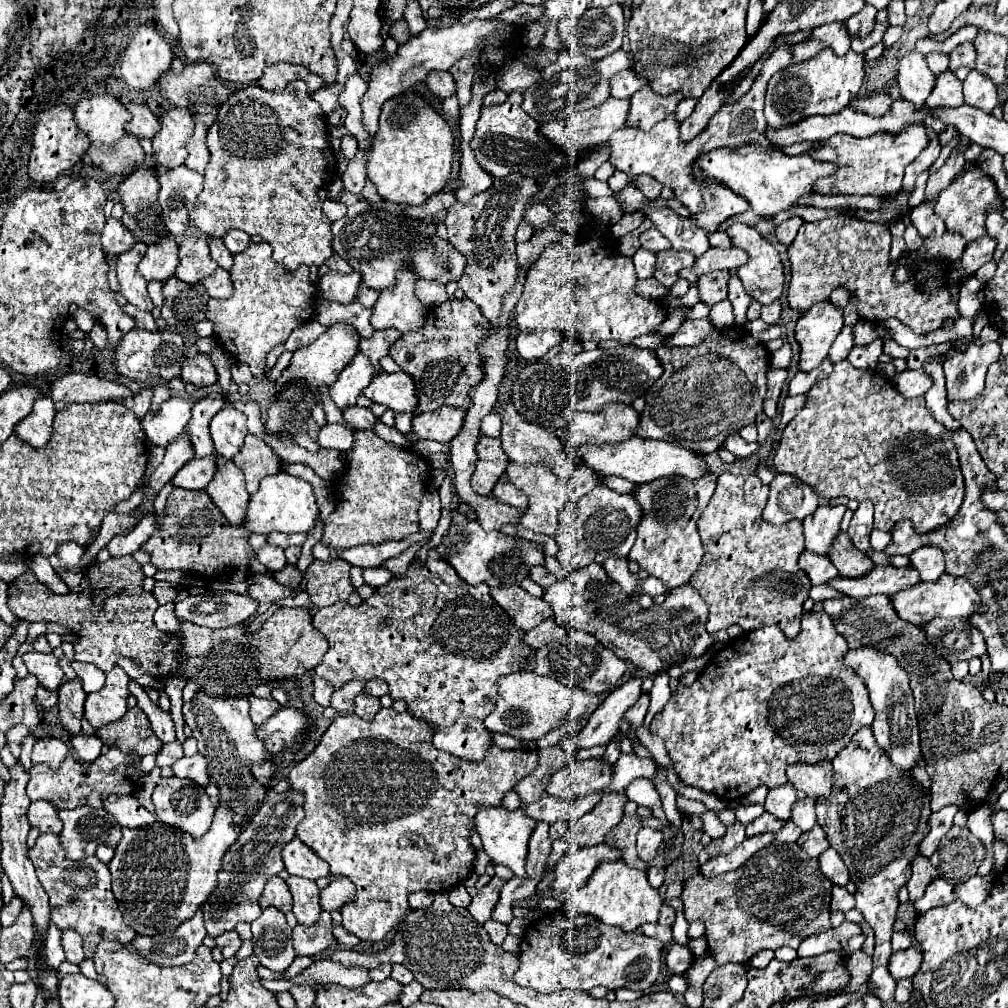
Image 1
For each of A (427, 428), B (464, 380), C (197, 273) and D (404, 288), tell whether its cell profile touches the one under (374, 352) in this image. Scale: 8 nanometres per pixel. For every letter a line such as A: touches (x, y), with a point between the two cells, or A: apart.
A: apart
B: touches (392, 344)
C: apart
D: touches (389, 329)

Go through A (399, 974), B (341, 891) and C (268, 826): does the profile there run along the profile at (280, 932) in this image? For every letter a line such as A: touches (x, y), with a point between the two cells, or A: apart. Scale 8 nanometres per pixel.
A: apart
B: apart
C: touches (257, 917)

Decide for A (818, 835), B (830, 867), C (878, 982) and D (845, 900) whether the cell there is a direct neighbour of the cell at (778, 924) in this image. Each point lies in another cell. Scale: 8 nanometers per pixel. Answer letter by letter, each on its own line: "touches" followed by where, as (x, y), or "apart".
A: touches (804, 852)
B: touches (823, 872)
C: apart
D: touches (830, 899)

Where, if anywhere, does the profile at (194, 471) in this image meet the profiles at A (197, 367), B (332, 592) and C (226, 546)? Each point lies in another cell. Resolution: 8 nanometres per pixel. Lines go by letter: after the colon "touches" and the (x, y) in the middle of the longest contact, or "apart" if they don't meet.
A: apart
B: apart
C: touches (190, 489)

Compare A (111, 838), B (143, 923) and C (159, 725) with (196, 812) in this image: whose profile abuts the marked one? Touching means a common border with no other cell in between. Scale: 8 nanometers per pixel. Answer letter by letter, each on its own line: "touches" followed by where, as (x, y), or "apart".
A: apart
B: touches (187, 832)
C: apart

